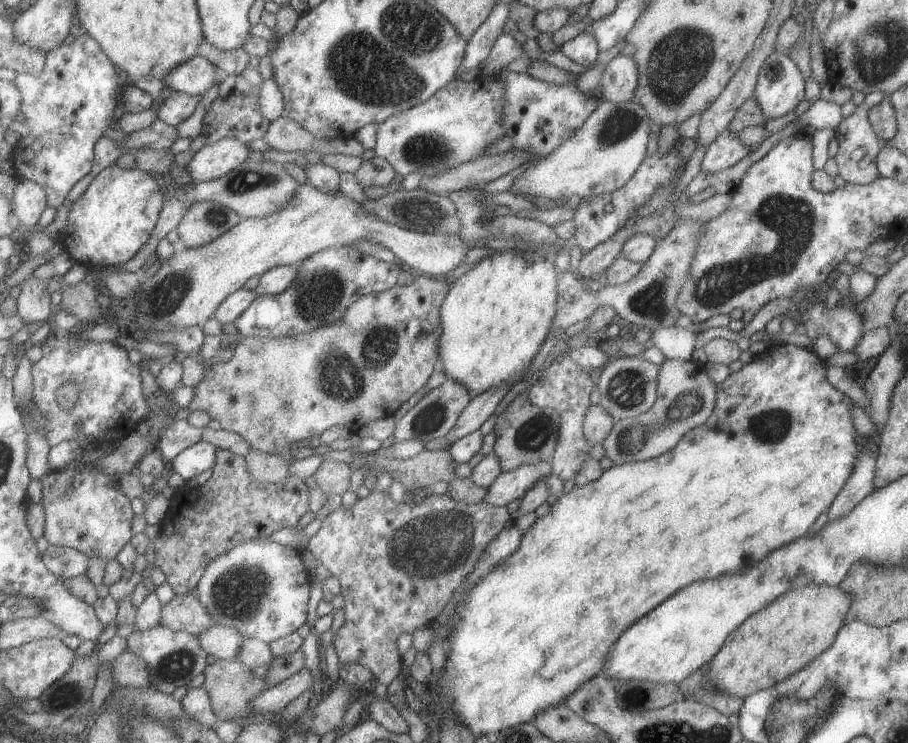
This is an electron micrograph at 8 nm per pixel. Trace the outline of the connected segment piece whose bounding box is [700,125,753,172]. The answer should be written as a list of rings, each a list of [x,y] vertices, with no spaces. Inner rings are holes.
[[[729,125],[720,135],[708,144],[707,150],[700,162],[700,170],[703,172],[717,172],[735,164],[746,154],[753,150],[741,142],[737,133],[734,133]]]

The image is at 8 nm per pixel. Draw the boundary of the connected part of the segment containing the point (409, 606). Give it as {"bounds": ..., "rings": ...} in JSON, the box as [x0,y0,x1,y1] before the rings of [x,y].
{"bounds":[309,489,514,685],"rings":[[[389,489],[384,491],[370,491],[370,493],[357,501],[352,507],[339,506],[331,514],[327,515],[321,522],[318,532],[310,537],[309,549],[312,554],[322,563],[331,574],[335,575],[341,584],[341,594],[344,599],[345,621],[341,628],[333,636],[332,645],[341,662],[360,663],[367,666],[373,676],[384,685],[396,681],[397,674],[401,670],[401,652],[397,650],[397,640],[403,634],[413,634],[418,628],[429,627],[431,622],[445,610],[449,604],[451,596],[455,596],[455,590],[465,584],[465,580],[476,569],[477,563],[481,560],[481,555],[485,552],[487,545],[502,531],[505,530],[514,520],[514,514],[509,512],[509,508],[491,506],[485,502],[467,504],[456,501],[449,495],[440,495],[432,493],[422,503],[407,503],[406,501],[398,503],[391,498]]]}

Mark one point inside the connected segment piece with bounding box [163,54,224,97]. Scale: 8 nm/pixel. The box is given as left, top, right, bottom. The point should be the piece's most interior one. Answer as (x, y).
(197, 75)

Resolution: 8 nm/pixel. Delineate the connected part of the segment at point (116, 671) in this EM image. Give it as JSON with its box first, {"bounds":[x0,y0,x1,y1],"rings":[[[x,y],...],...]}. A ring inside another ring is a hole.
{"bounds":[112,648,151,687],"rings":[[[126,648],[112,662],[112,680],[124,687],[151,687],[150,666],[147,661]]]}

